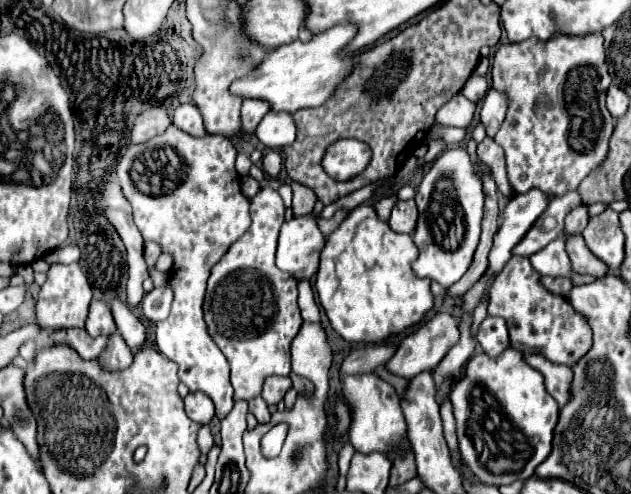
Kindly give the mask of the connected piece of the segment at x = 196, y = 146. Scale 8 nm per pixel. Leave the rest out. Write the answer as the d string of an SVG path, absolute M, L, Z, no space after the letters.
M170 125L162 135L156 135L154 139L140 145L130 145L120 155L116 165L122 193L132 205L134 223L138 225L144 241L156 241L162 247L162 253L170 253L174 257L174 265L170 269L170 287L174 301L170 317L156 325L158 351L178 365L178 377L190 391L202 391L214 401L216 417L220 421L224 421L234 407L234 391L228 383L228 361L206 331L206 323L202 319L202 301L210 269L222 259L230 245L240 235L244 235L250 223L250 201L240 191L240 175L234 169L234 161L236 149L228 137L206 135L204 139L194 139L192 135Z

